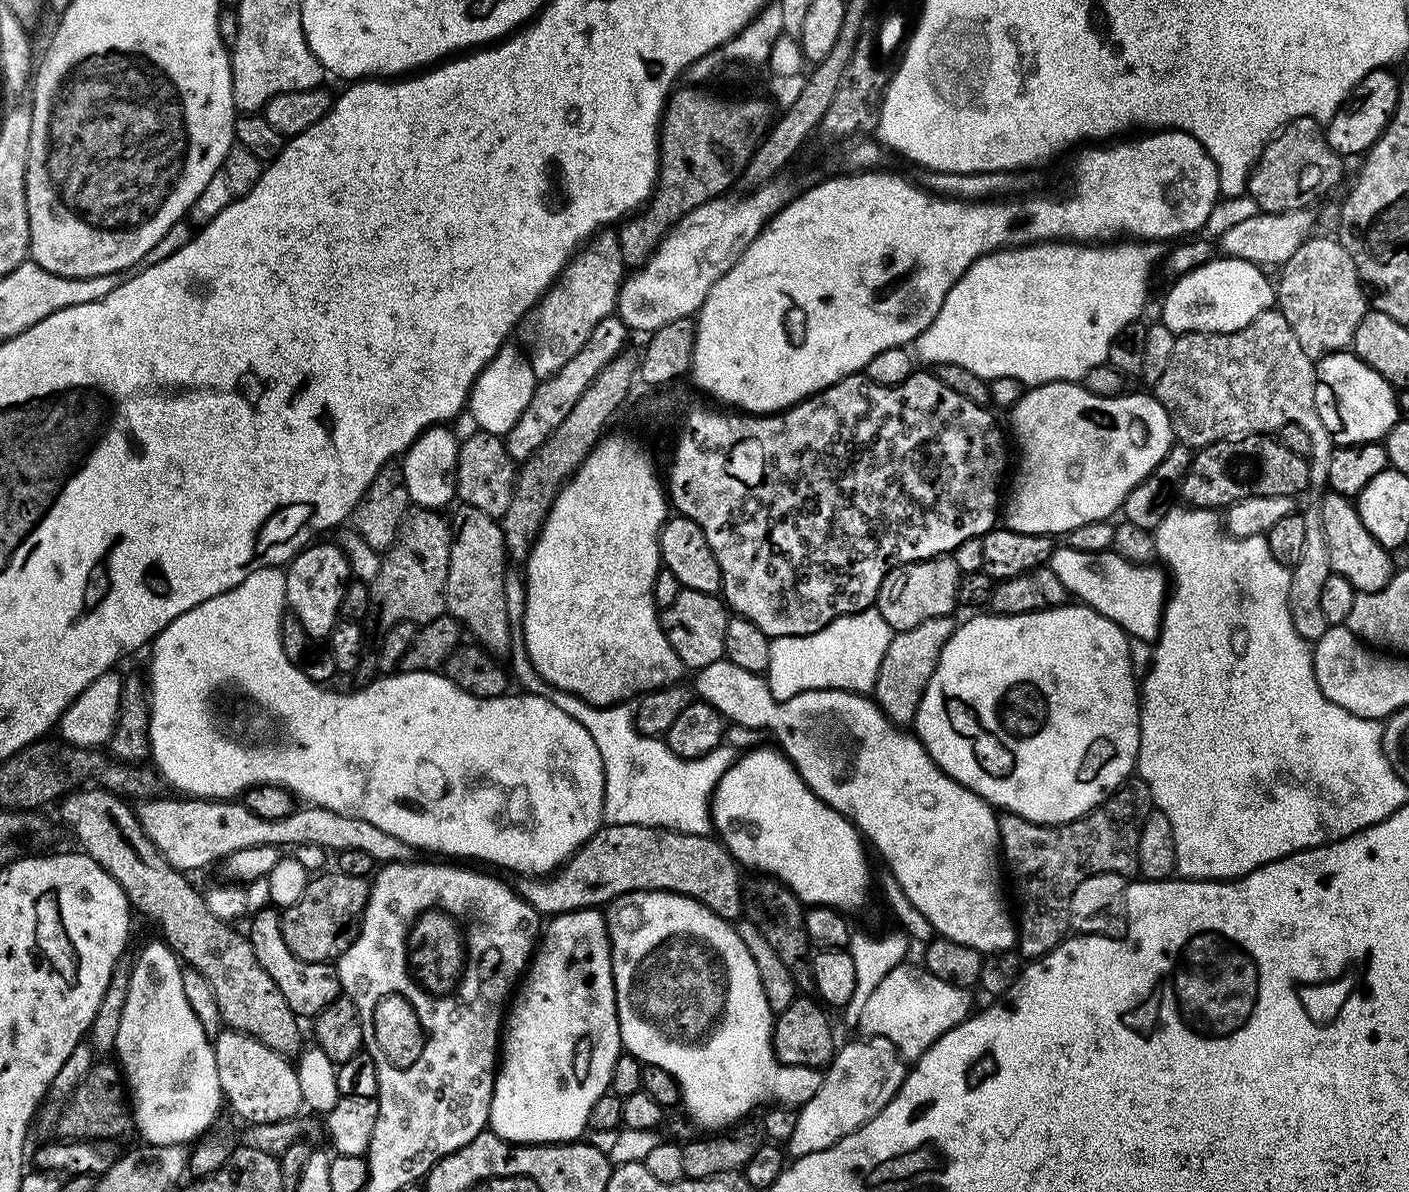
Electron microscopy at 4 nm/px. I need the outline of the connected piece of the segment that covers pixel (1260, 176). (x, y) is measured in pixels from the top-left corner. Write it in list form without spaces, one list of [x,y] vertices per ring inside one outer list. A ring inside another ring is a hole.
[[[1303,116],[1285,124],[1275,136],[1269,140],[1267,146],[1262,150],[1260,159],[1252,168],[1248,176],[1247,195],[1252,197],[1260,212],[1294,212],[1299,213],[1300,208],[1312,204],[1315,200],[1323,198],[1327,192],[1336,188],[1340,175],[1344,172],[1345,161],[1330,146],[1325,129],[1321,121]]]

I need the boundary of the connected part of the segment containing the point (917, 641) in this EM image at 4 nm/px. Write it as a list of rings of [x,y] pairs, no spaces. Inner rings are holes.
[[[951,615],[932,617],[913,629],[897,632],[882,658],[882,666],[876,675],[874,699],[885,716],[897,726],[908,726],[915,721],[916,711],[924,697],[924,687],[936,669],[944,643],[956,631],[958,624]]]

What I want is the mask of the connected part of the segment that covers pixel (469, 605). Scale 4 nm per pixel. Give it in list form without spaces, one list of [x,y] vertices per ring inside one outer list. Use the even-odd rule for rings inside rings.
[[[461,503],[460,509],[450,516],[452,545],[450,546],[450,566],[446,574],[444,607],[447,615],[458,620],[473,641],[491,652],[497,658],[504,658],[512,650],[510,618],[506,610],[506,549],[504,531],[497,517],[482,514],[474,506]]]

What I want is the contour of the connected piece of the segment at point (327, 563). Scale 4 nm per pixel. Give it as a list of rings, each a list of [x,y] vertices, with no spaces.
[[[320,543],[309,544],[288,561],[284,573],[286,578],[284,599],[287,611],[291,615],[292,612],[296,615],[296,620],[304,627],[306,635],[327,638],[340,616],[344,589],[350,583],[350,565],[339,543]]]

